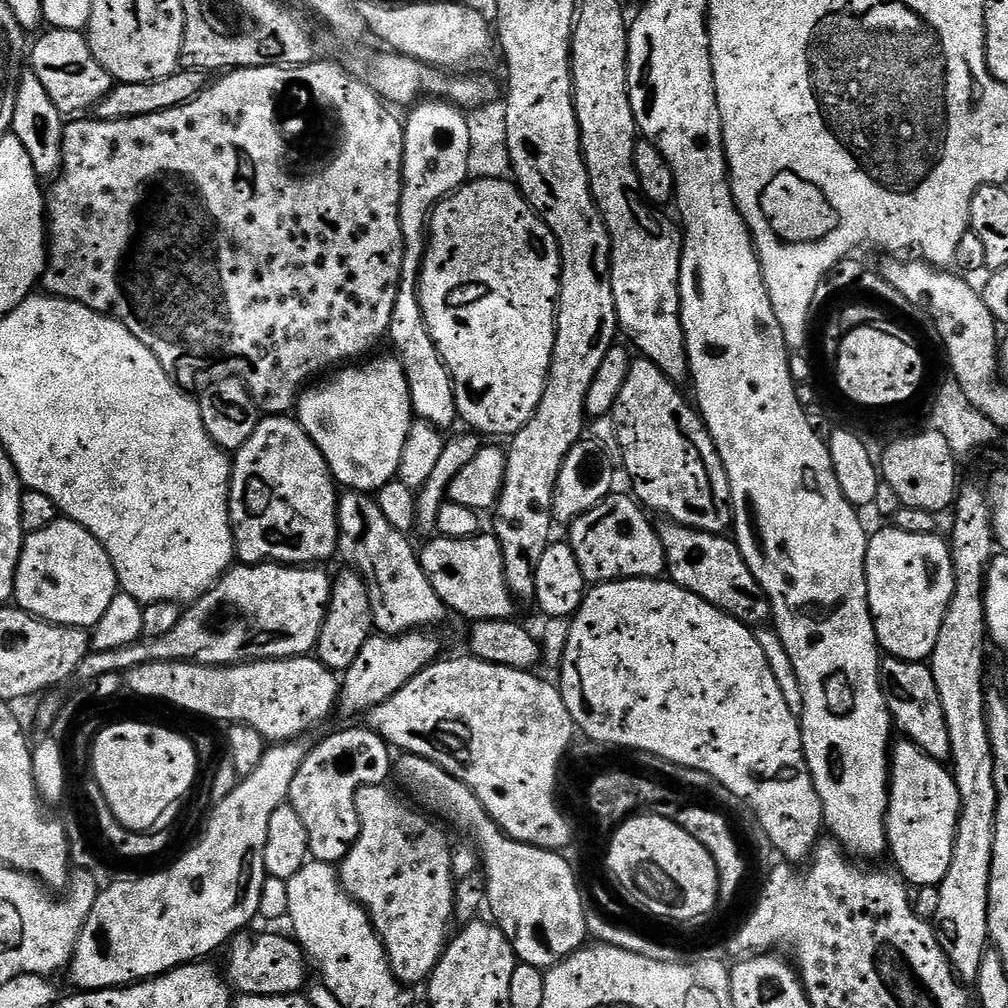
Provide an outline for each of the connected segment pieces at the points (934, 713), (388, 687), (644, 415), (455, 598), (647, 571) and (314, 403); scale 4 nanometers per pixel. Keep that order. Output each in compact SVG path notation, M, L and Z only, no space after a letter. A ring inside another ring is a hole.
M883 659L880 665L880 685L895 727L899 731L901 728L908 735L905 737L930 758L947 761L952 755L950 730L946 730L946 714L942 711L942 698L938 698L938 686L934 686L931 667L918 660Z
M417 630L415 632L403 632L400 636L385 636L374 634L358 650L358 658L354 658L354 666L347 668L340 680L339 711L348 714L366 714L374 706L386 702L406 682L415 678L423 668L429 668L435 664L440 652L440 640L432 635L432 632ZM440 652L440 653L439 653Z
M643 358L633 359L626 382L622 382L622 394L618 394L618 402L612 407L610 420L616 423L616 440L620 443L624 468L632 479L631 491L645 509L653 513L661 512L673 524L685 524L687 528L697 528L703 532L727 533L734 521L730 482L724 463L699 411L691 403L688 405L676 388L679 387L668 380L666 374L654 366L654 362Z
M477 534L470 538L450 538L437 535L423 549L419 549L420 565L434 586L434 594L449 613L457 612L468 622L478 620L510 620L518 607L512 591L508 589L502 550L495 535Z
M613 494L606 497L598 502L598 506L594 506L594 510L586 510L586 514L573 520L567 529L566 542L574 550L578 570L582 570L589 585L608 584L611 580L650 580L665 575L668 563L657 525L652 525L648 521L649 513L631 495L628 496Z
M389 354L371 360L364 362L369 364L341 367L332 374L337 376L329 375L329 380L317 388L305 387L298 397L294 412L308 437L315 442L318 450L326 458L328 469L332 471L332 478L337 485L354 492L375 494L382 486L397 479L402 462L402 450L406 446L408 432L414 423L414 413L406 374L399 359Z

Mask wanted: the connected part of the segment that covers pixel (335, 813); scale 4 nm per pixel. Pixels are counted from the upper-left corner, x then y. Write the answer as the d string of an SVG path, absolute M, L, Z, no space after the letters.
M367 726L336 732L309 751L302 770L294 777L294 786L290 786L287 803L298 810L298 818L306 826L312 860L339 865L356 845L360 833L356 795L365 784L384 784L387 776L393 775L391 754L388 741Z

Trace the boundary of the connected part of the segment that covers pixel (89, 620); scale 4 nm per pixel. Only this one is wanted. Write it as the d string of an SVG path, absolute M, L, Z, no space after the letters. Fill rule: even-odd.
M58 518L46 530L29 532L24 537L22 554L18 558L18 570L16 571L16 595L15 603L37 620L47 620L50 624L62 624L66 628L87 628L92 629L106 614L110 602L116 597L118 585L114 566L106 554L106 550L78 522L67 518Z

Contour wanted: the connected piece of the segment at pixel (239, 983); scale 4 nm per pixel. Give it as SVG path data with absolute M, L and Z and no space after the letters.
M245 930L233 936L227 945L226 979L229 985L237 993L246 996L290 996L303 993L309 983L310 960L296 940L288 936L287 940L276 932L264 932L256 937L250 933L251 931Z

